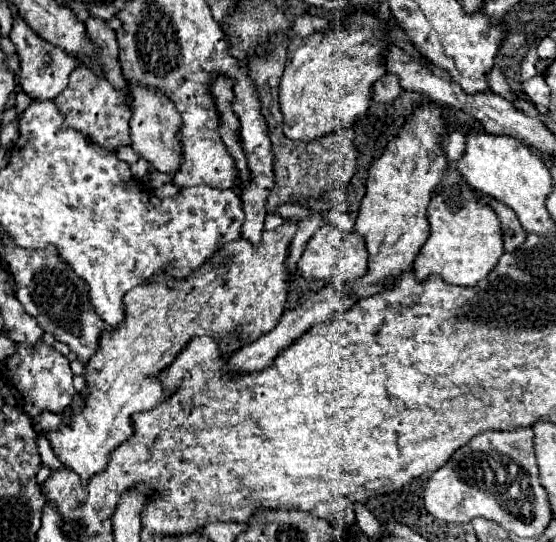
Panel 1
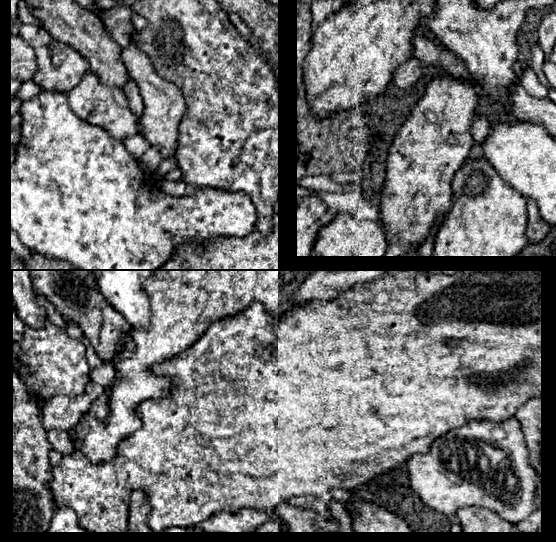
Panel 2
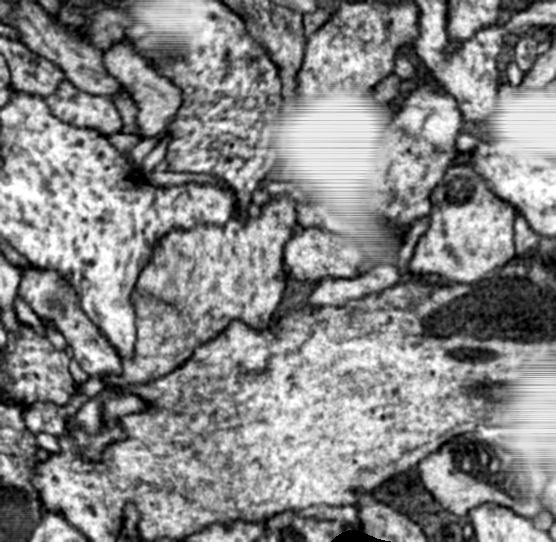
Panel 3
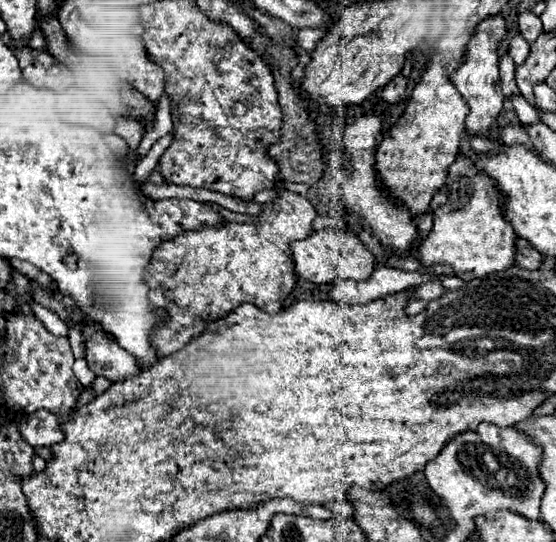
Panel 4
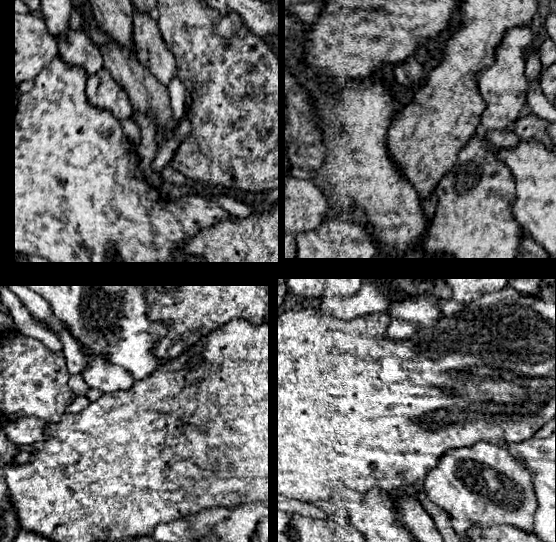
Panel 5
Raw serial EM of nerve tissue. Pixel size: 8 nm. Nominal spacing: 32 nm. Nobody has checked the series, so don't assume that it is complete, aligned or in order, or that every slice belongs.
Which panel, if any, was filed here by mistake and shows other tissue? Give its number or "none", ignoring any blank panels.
none

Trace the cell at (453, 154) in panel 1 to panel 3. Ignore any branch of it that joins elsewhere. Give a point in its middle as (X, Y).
(466, 143)

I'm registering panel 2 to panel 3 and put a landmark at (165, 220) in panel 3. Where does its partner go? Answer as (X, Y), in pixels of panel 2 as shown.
(182, 227)

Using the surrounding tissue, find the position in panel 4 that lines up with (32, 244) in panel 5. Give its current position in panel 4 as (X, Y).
(22, 250)

